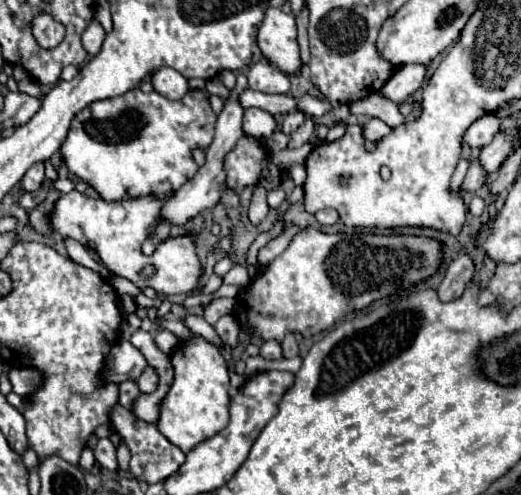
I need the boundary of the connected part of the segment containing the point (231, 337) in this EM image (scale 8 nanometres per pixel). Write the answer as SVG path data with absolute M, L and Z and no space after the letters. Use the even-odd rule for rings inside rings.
M223 315L215 327L217 335L221 337L221 341L229 347L235 347L237 345L237 335L239 335L239 321L233 317L233 315Z

